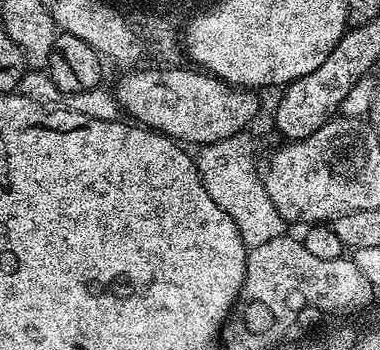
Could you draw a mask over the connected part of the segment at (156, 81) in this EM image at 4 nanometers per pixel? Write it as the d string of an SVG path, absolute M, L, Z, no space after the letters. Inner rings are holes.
M193 67L141 68L123 71L126 73L119 78L118 85L113 85L121 111L141 127L153 128L183 145L201 146L227 140L245 133L258 116L257 91L235 88Z

